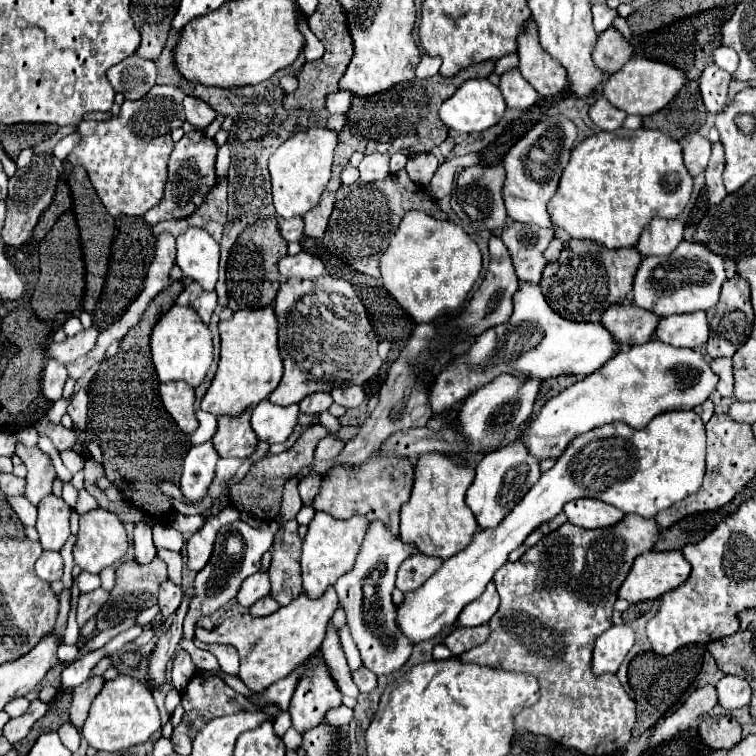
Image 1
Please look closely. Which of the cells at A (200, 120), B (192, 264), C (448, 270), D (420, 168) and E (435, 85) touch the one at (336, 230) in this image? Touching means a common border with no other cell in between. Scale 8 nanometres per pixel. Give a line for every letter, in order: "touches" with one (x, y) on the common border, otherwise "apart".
A: apart
B: apart
C: touches (397, 228)
D: touches (411, 179)
E: touches (331, 212)

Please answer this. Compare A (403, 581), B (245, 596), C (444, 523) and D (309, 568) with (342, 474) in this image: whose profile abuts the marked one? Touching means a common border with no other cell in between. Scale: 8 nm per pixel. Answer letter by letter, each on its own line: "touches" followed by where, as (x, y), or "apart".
A: apart
B: apart
C: touches (408, 499)
D: touches (345, 518)

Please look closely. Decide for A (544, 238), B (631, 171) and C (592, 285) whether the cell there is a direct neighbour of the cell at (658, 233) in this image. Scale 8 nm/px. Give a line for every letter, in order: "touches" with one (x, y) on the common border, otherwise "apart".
A: apart
B: touches (649, 222)
C: touches (638, 251)

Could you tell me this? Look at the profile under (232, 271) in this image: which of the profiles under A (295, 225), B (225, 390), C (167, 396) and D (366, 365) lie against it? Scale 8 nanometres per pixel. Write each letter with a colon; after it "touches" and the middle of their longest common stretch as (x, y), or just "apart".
A: touches (280, 233)
B: touches (252, 308)
C: apart
D: touches (277, 291)

